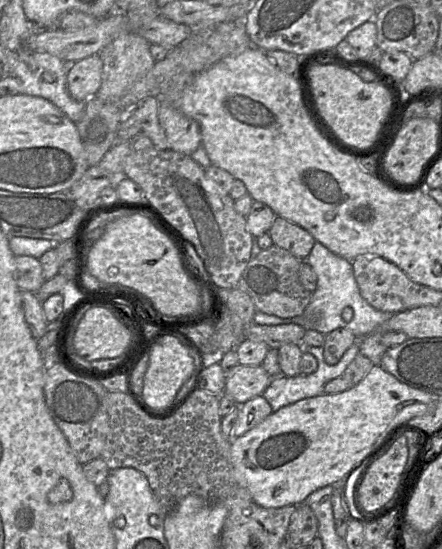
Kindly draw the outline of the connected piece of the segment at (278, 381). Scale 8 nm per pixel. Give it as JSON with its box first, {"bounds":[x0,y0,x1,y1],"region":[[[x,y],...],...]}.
{"bounds":[262,344,359,412],"region":[[[353,344],[334,365],[325,362],[323,347],[304,346],[304,352],[311,353],[317,359],[317,370],[309,375],[294,377],[279,375],[274,377],[270,385],[262,393],[273,412],[302,399],[323,394],[324,386],[329,381],[340,376],[343,377],[346,368],[359,353],[359,347],[357,344]]]}

